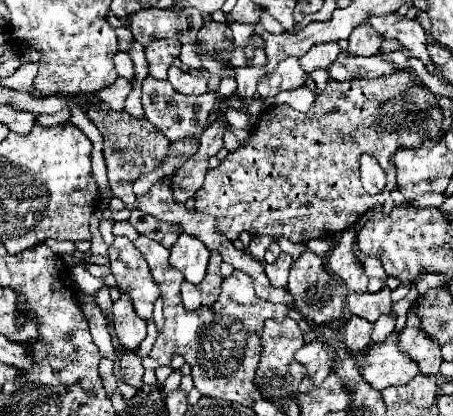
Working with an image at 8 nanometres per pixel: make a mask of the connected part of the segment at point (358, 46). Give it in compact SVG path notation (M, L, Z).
M363 23L353 29L353 33L349 37L347 53L349 55L363 55L363 57L379 55L381 41L383 41L383 37L375 29L371 29L369 23Z

